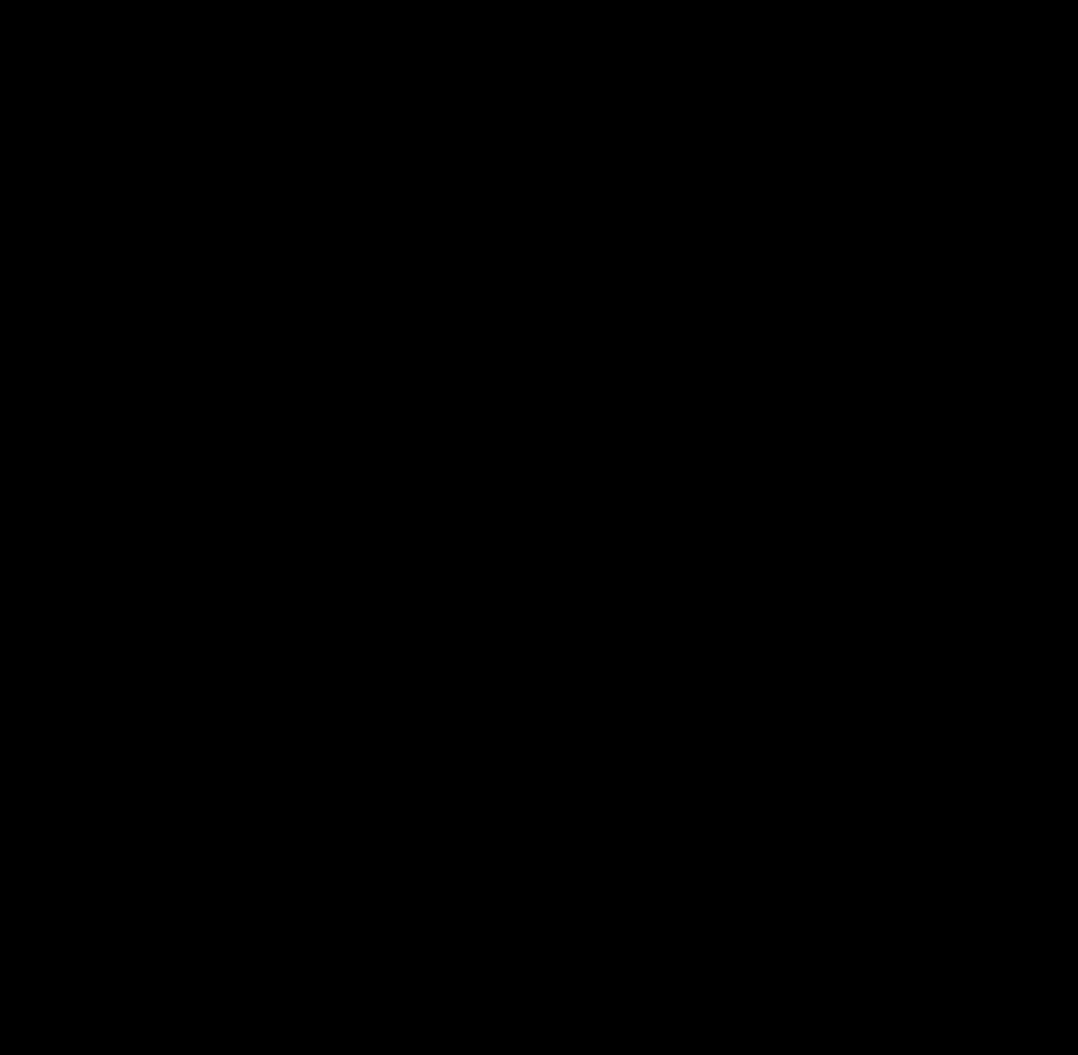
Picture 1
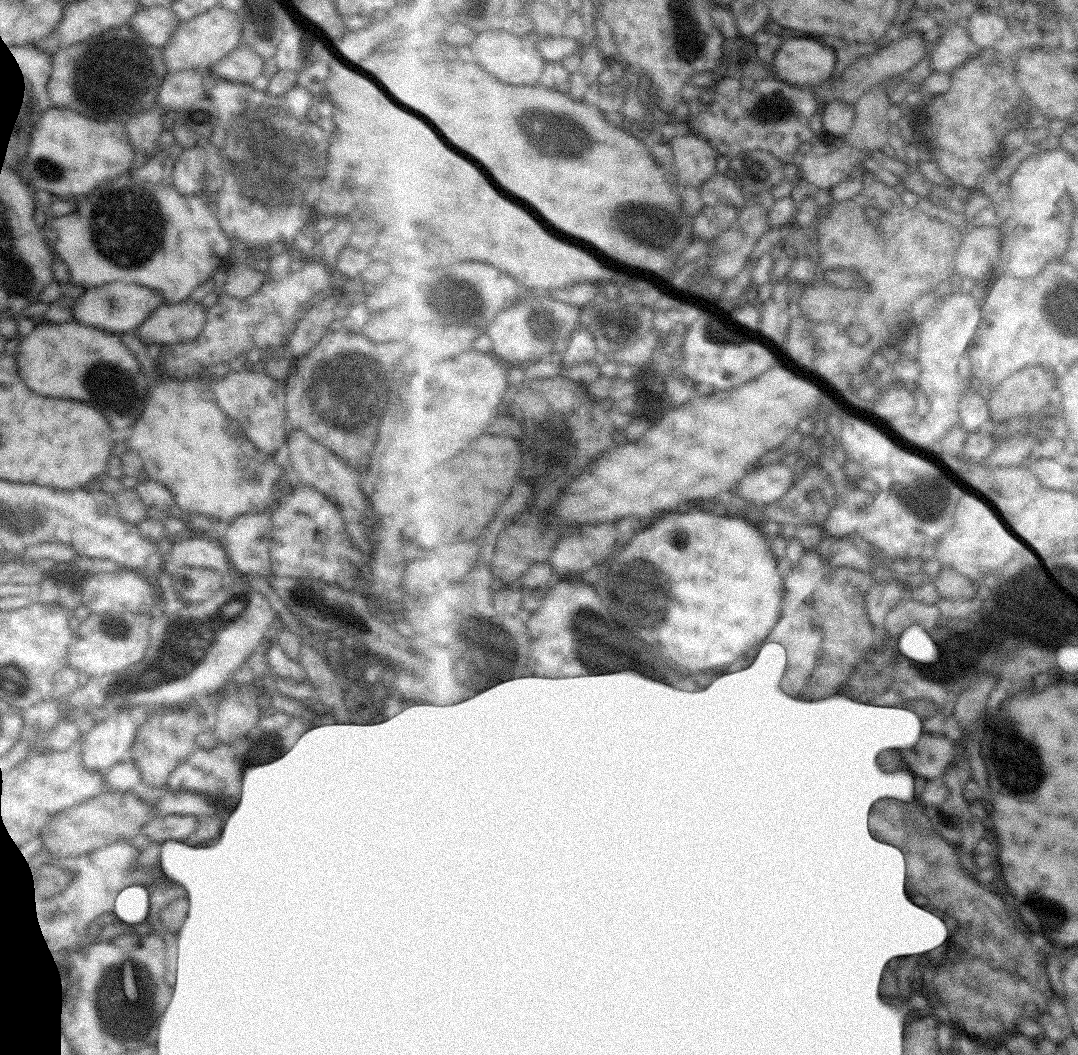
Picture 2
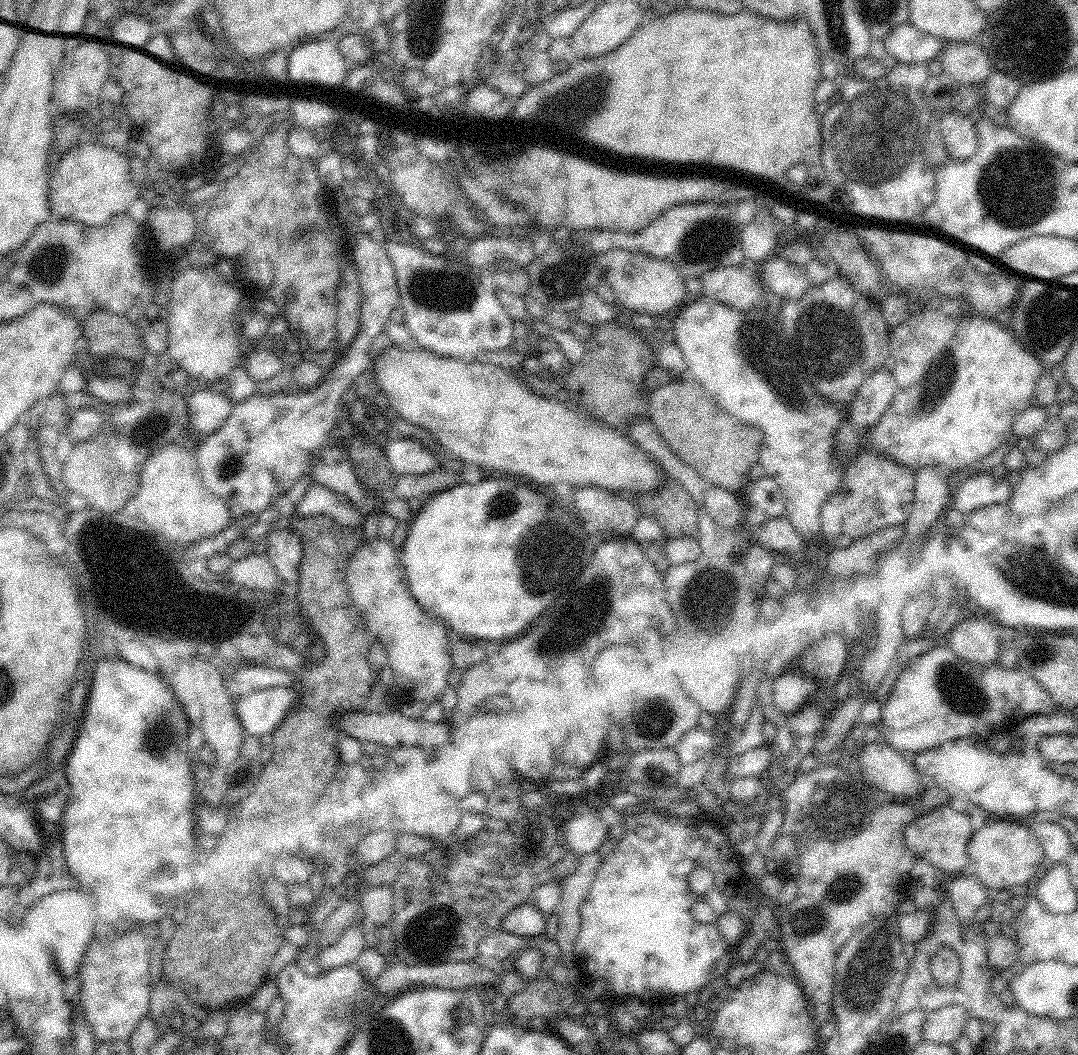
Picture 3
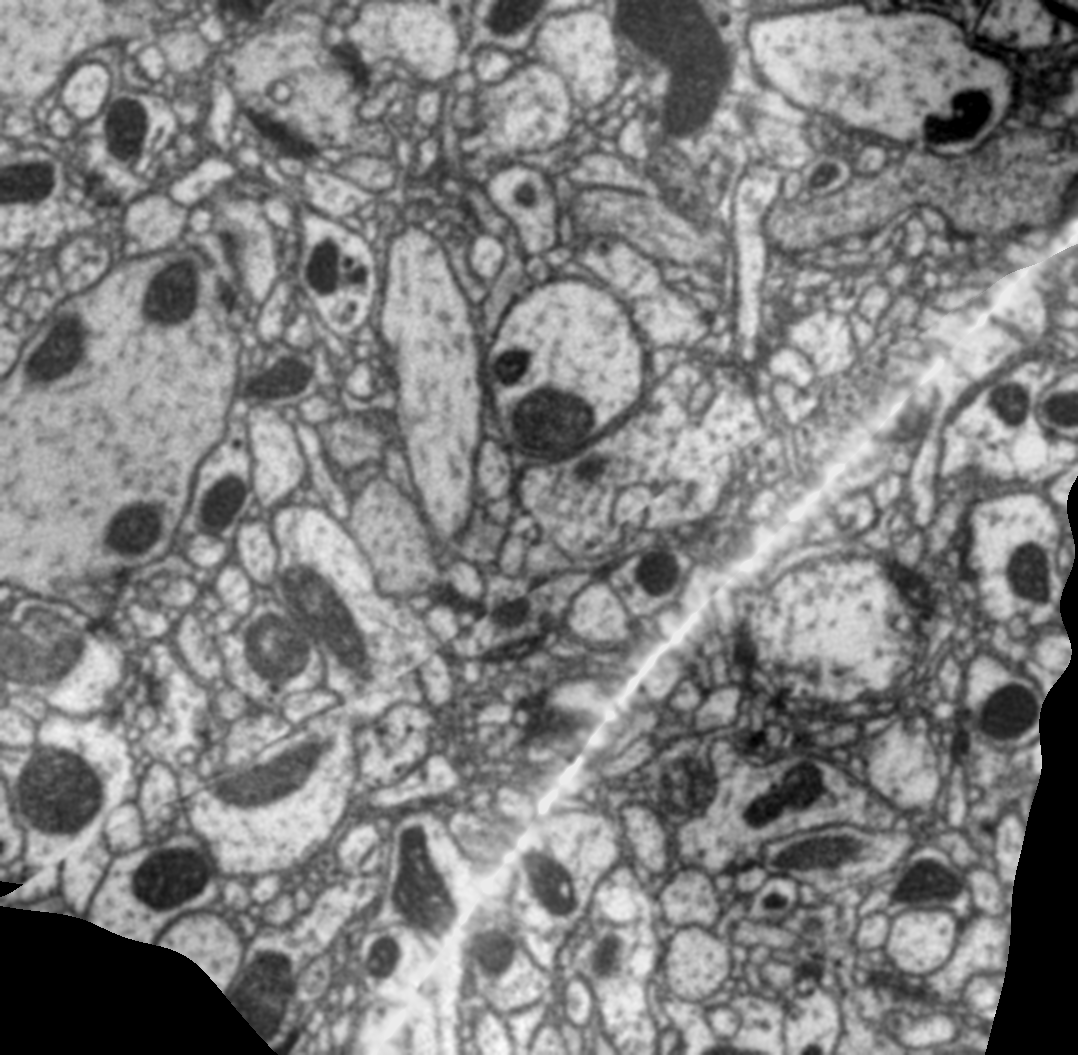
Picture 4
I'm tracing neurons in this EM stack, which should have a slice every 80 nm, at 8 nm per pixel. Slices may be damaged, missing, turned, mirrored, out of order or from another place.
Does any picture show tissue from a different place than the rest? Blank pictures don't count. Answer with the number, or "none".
none

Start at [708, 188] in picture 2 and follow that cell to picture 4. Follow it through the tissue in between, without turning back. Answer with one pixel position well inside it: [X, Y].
[196, 184]

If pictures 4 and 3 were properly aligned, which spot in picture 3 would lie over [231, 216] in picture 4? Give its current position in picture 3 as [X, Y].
[425, 178]

